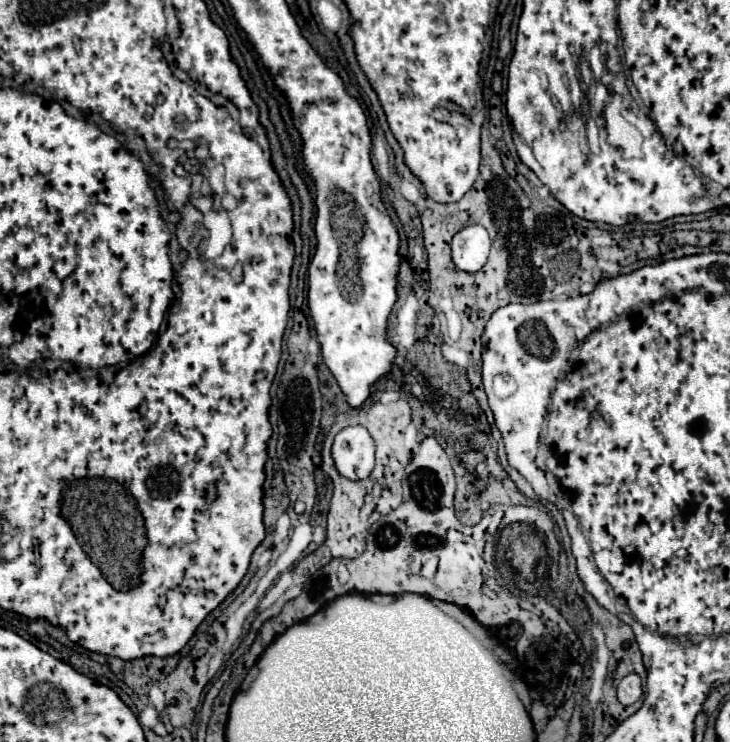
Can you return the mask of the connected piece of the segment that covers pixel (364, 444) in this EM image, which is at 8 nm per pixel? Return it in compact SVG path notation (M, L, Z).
M348 426L336 434L332 458L342 476L350 480L368 478L374 468L374 440L362 426Z

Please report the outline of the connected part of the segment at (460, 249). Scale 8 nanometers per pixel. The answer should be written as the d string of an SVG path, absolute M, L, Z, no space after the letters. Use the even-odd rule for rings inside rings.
M472 224L452 238L452 256L456 268L476 272L484 266L490 252L490 236L484 226Z

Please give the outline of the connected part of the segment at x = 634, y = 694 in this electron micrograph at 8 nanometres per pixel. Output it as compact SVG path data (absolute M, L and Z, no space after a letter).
M632 672L630 676L624 676L618 684L618 700L624 706L634 704L638 698L642 696L642 684L640 684L640 676L636 672Z

